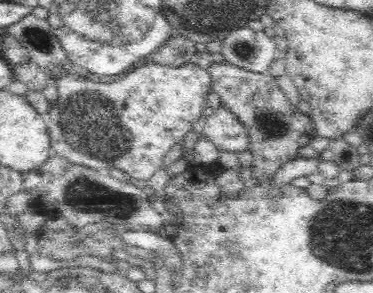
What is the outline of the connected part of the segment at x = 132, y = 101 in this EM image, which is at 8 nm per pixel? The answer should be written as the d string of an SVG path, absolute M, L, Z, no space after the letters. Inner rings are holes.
M191 62L175 68L153 63L143 65L143 67L135 67L135 71L131 71L127 77L123 77L121 81L113 81L113 83L89 81L89 79L85 79L85 77L81 77L81 75L72 72L57 79L57 81L55 81L55 87L57 87L57 99L55 99L51 105L49 104L49 117L45 117L50 133L50 147L53 149L52 153L68 159L71 163L78 163L100 171L119 169L119 171L124 171L135 180L147 181L156 171L159 171L159 168L162 166L163 158L171 151L171 147L175 147L177 143L181 143L183 137L185 137L189 131L192 131L194 121L204 116L203 109L209 106L207 95L212 92L212 81L207 69Z

